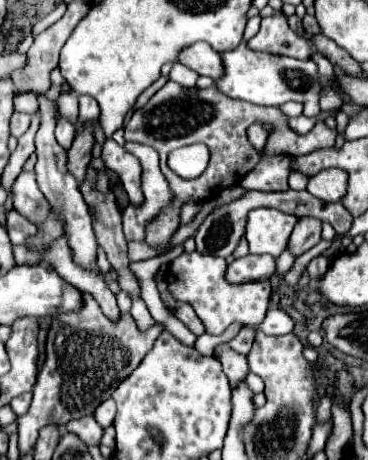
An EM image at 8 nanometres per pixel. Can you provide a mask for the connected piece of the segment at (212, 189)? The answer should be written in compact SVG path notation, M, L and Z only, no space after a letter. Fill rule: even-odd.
M168 81L156 95L152 95L150 101L142 109L132 113L130 121L124 127L124 131L126 131L124 139L150 145L158 151L160 169L162 169L164 177L168 179L172 193L176 195L174 205L166 213L156 217L152 221L152 225L148 227L146 243L150 247L154 247L158 251L164 251L170 247L170 235L174 235L174 231L178 229L178 213L180 213L182 203L186 203L188 199L196 199L196 201L214 199L214 195L218 195L218 191L224 191L226 187L234 187L242 181L242 177L258 163L258 153L254 151L254 147L248 141L246 129L254 123L264 123L264 121L268 121L276 127L268 141L270 155L286 153L286 155L300 157L300 155L306 155L306 153L312 153L318 149L332 147L338 137L338 131L328 129L324 121L318 121L308 135L296 135L286 127L286 115L280 113L278 107L262 107L262 105L254 105L254 103L234 101L234 99L228 99L226 95L222 95L216 87L186 89L172 81ZM192 143L204 143L206 147L210 147L210 153L212 153L210 163L198 179L182 179L170 171L170 167L166 165L166 157L170 151L184 147L184 145L192 145Z

